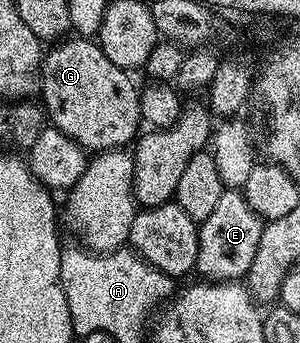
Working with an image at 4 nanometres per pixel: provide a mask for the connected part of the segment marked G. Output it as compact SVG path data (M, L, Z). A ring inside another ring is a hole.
M88 37L65 38L49 51L52 52L49 55L47 52L43 56L38 80L39 94L44 94L42 106L46 112L47 122L62 133L66 133L66 137L70 137L88 153L127 148L137 138L142 127L140 91L132 80L133 76L118 65L114 65L114 61L110 61L110 57L102 53L99 42Z

